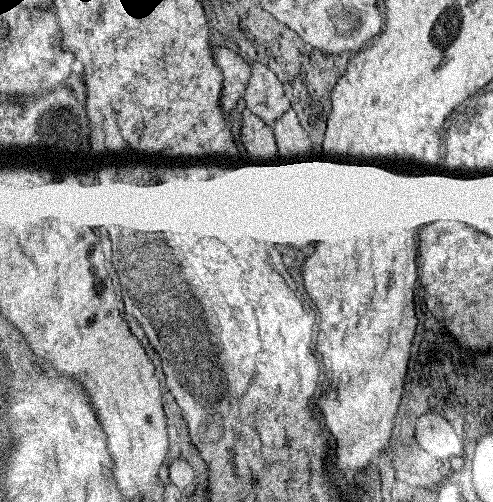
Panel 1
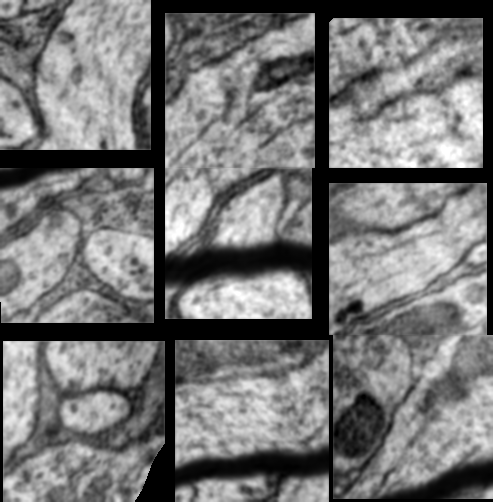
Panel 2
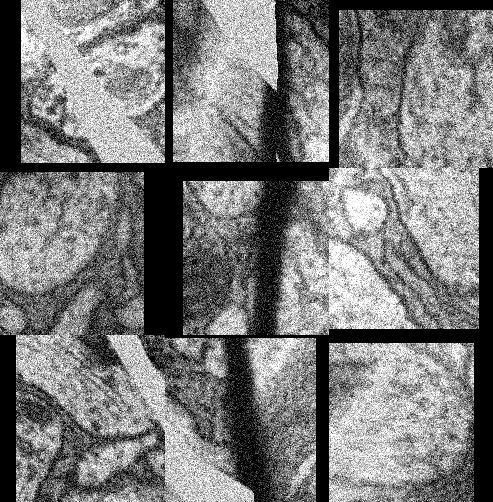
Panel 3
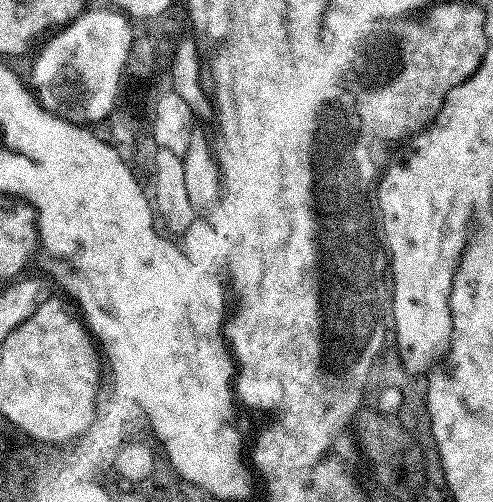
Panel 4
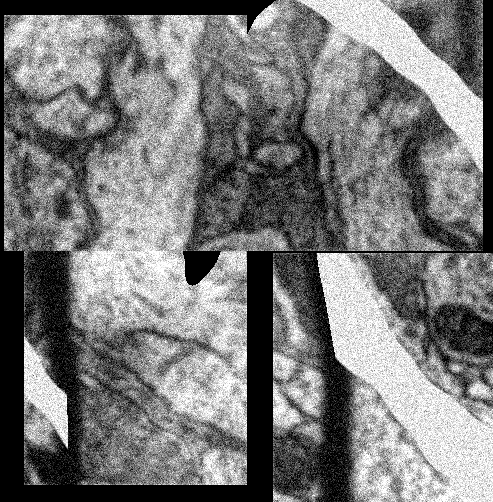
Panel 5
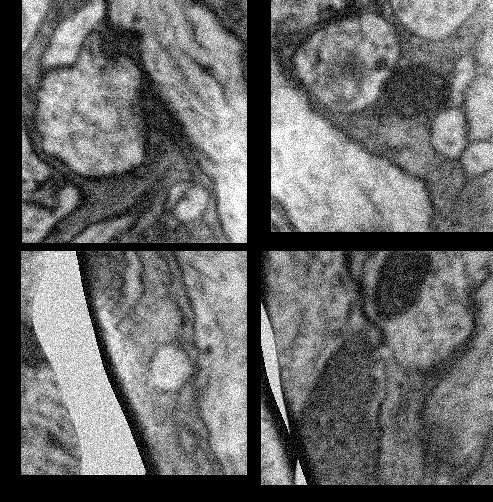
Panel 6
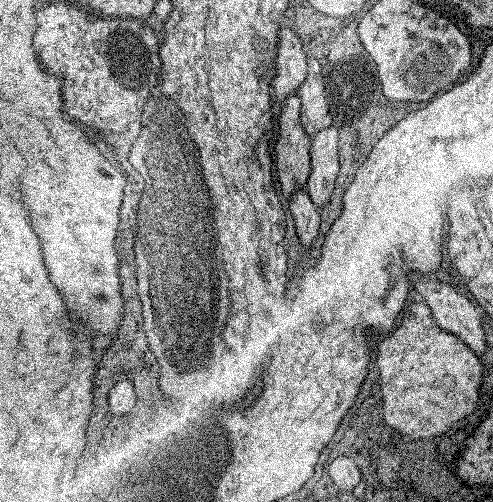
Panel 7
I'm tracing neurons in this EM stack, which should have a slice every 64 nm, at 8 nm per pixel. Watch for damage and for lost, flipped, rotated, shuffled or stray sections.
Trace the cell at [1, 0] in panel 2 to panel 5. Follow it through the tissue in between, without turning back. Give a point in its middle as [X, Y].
[313, 429]

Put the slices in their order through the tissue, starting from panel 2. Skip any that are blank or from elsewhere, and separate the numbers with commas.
2, 1, 4, 7, 5, 6, 3

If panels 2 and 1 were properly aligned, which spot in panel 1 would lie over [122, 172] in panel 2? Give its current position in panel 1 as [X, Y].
[238, 70]

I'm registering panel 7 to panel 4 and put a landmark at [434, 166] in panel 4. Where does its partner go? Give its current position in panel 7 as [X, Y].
[57, 152]

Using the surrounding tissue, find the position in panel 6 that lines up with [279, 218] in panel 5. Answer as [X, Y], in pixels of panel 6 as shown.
[150, 163]

